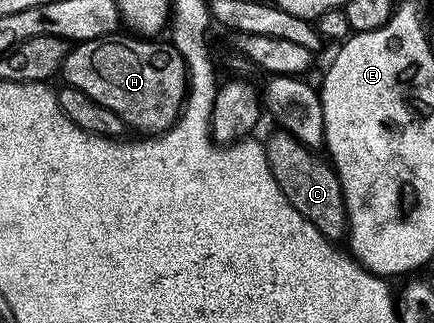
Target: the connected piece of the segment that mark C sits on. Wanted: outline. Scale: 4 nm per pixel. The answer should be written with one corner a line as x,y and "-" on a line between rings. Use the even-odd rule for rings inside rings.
274,131
270,138
265,138
266,158
268,167
272,167
272,175
284,191
284,199
304,215
312,227
320,231
330,241
341,242
347,236
346,204
340,187
340,179
334,173
334,167
329,160
318,158
319,154
297,141
291,133

